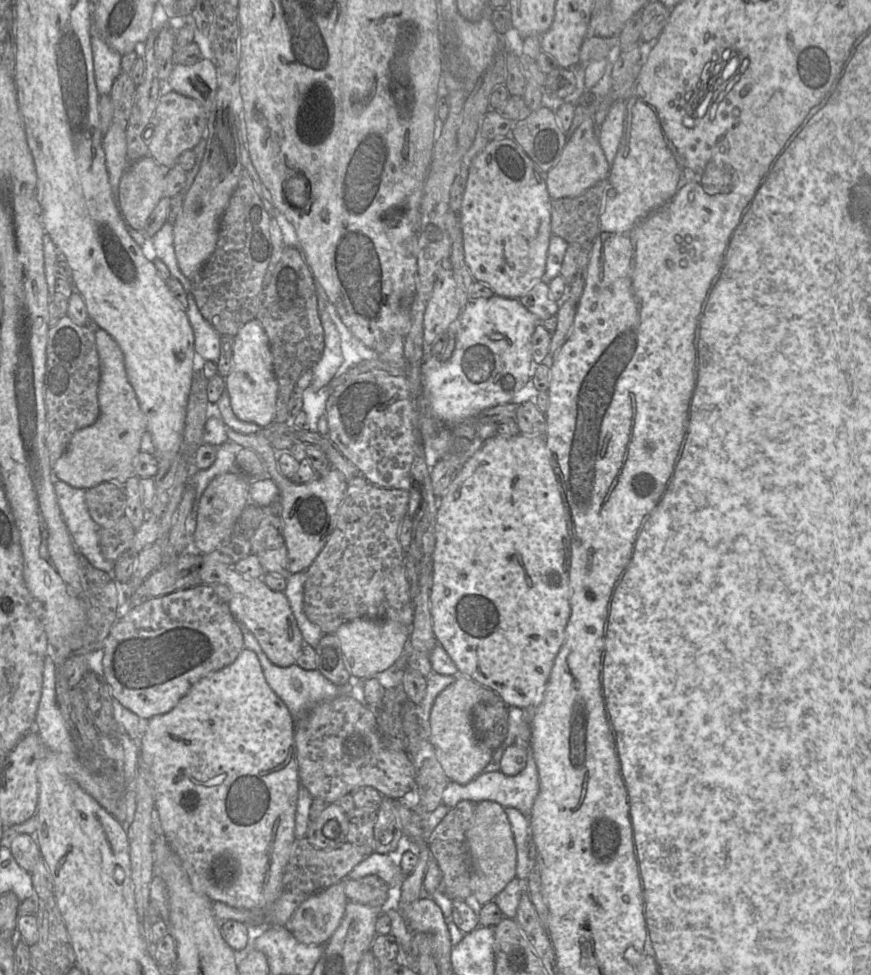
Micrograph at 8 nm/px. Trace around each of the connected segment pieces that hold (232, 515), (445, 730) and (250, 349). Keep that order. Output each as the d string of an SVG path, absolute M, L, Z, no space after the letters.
M228 472L216 476L206 487L199 502L194 546L202 553L210 553L223 545L235 532L235 526L249 503L249 481L245 475Z
M460 673L453 676L454 683L438 695L432 707L429 743L447 778L459 784L467 784L482 773L494 753L477 738L472 711L480 701L486 701L496 694L469 676Z
M257 318L247 322L235 336L232 371L225 378L226 391L235 416L261 427L274 423L278 383L273 371L273 357L268 337Z

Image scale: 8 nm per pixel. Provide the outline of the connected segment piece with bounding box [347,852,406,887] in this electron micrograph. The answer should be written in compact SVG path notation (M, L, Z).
M373 852L349 873L349 879L356 880L368 875L378 876L389 887L401 886L406 877L400 867L401 855Z

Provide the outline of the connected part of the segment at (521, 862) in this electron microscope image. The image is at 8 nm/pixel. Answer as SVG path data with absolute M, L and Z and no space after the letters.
M505 807L505 812L508 816L516 845L516 878L526 882L530 872L529 818L516 808Z

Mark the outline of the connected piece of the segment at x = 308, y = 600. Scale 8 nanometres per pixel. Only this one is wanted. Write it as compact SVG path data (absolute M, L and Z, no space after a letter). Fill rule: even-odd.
M363 476L347 481L346 495L335 515L335 527L316 559L306 570L306 582L304 585L303 610L310 622L317 625L323 634L334 634L344 623L355 619L368 619L372 621L395 621L411 627L413 623L414 604L406 576L405 552L398 541L398 531L403 518L408 513L410 493L401 489L383 489L370 484Z

